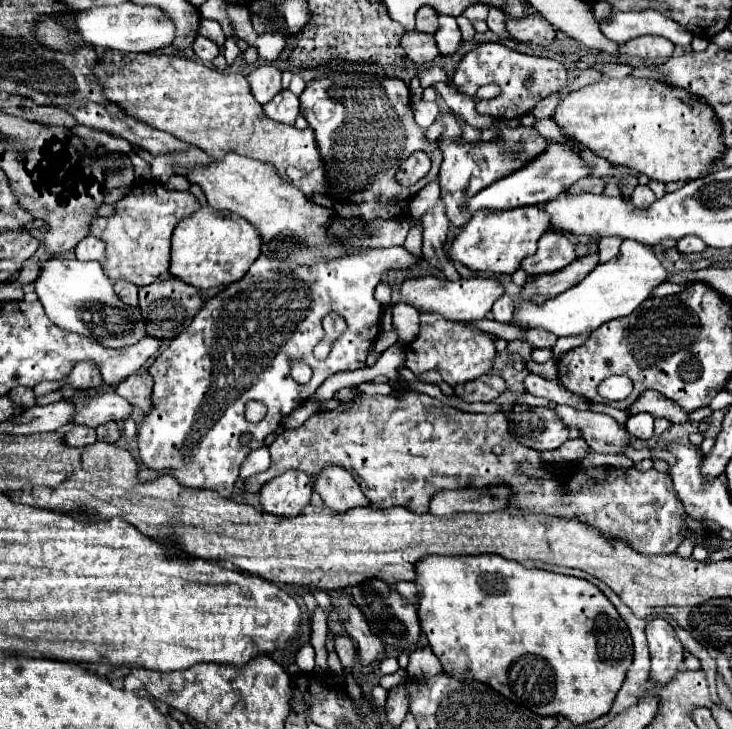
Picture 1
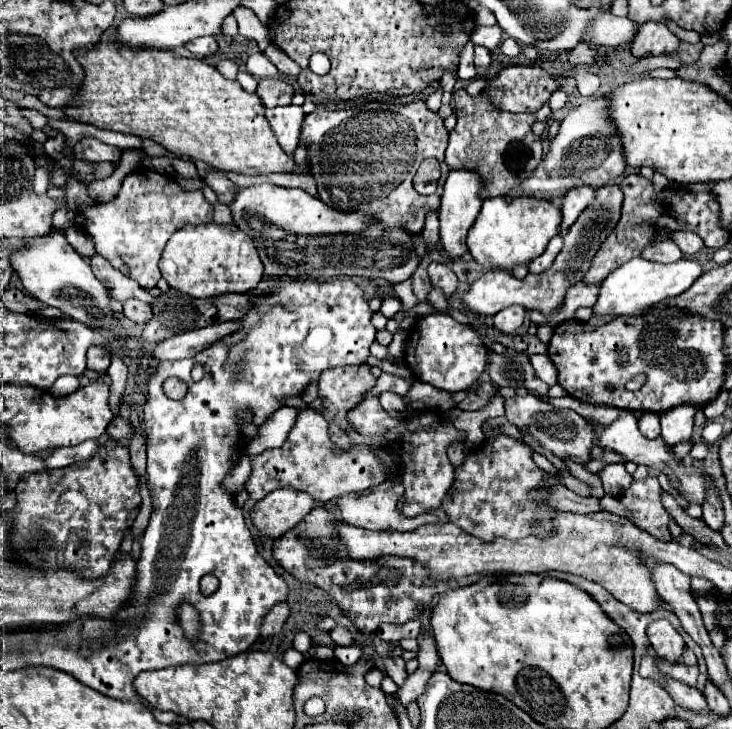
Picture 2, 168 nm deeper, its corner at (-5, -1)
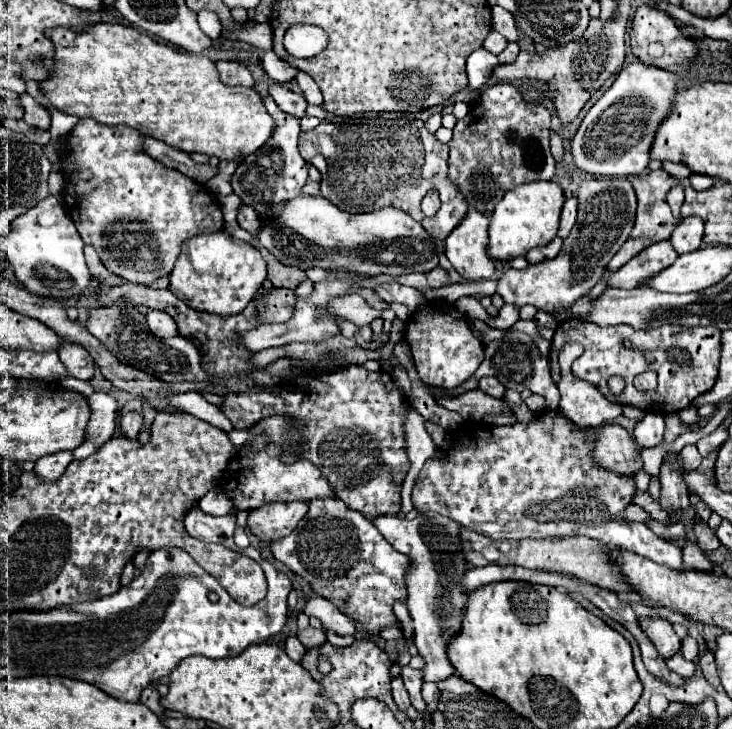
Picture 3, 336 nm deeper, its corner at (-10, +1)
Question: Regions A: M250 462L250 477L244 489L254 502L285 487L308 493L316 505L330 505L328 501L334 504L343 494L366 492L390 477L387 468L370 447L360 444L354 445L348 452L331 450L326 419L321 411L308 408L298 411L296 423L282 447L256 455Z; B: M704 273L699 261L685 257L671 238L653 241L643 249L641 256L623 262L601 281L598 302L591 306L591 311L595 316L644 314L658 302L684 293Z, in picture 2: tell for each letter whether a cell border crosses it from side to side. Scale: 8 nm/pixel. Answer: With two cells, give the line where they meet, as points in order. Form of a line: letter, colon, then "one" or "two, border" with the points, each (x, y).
A: one
B: two, border (640, 256), (664, 263), (671, 262), (682, 256), (684, 257)

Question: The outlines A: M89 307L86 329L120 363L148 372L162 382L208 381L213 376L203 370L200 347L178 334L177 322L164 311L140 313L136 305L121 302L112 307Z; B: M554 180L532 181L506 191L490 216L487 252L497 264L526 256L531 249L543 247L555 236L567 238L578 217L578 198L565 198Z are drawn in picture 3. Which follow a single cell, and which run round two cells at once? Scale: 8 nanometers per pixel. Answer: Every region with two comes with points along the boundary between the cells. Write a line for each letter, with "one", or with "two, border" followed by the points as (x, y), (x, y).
A: two, border (146, 315), (144, 317), (145, 325), (157, 336), (169, 337), (177, 335)
B: two, border (566, 199), (561, 207), (557, 229), (558, 235)

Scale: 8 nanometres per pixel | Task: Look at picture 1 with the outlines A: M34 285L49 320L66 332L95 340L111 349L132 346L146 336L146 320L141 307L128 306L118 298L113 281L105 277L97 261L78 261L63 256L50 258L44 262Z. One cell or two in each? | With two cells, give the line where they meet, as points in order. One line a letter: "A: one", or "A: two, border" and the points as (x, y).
A: one

